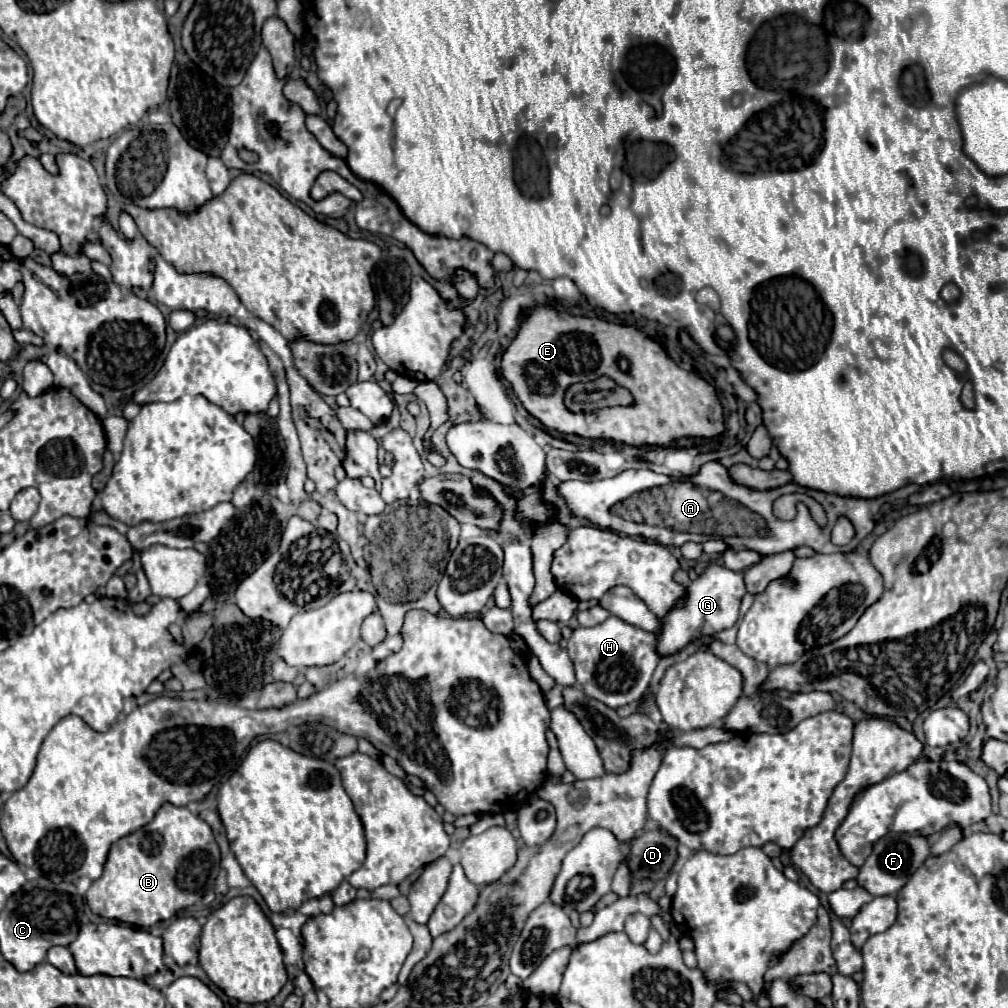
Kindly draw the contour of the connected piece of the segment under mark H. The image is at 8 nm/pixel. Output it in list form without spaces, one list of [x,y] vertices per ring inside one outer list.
[[[610,615],[606,621],[594,627],[574,629],[566,649],[574,661],[576,679],[584,693],[612,709],[618,709],[622,705],[636,703],[648,689],[652,673],[660,661],[660,655],[656,653],[656,641],[658,639],[654,633],[628,625]]]

